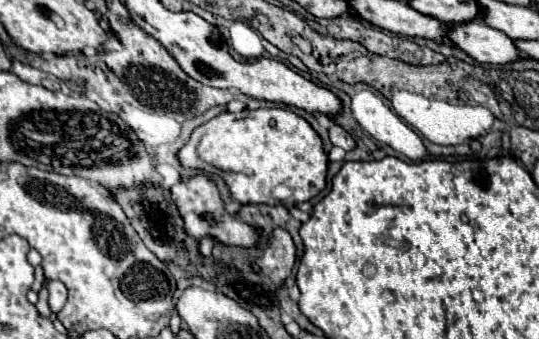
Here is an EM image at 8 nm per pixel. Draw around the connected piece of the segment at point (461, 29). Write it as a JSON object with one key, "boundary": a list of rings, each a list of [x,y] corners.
{"boundary":[[[479,18],[467,24],[453,24],[449,40],[481,64],[511,64],[521,60],[515,42],[505,32],[483,24]]]}

